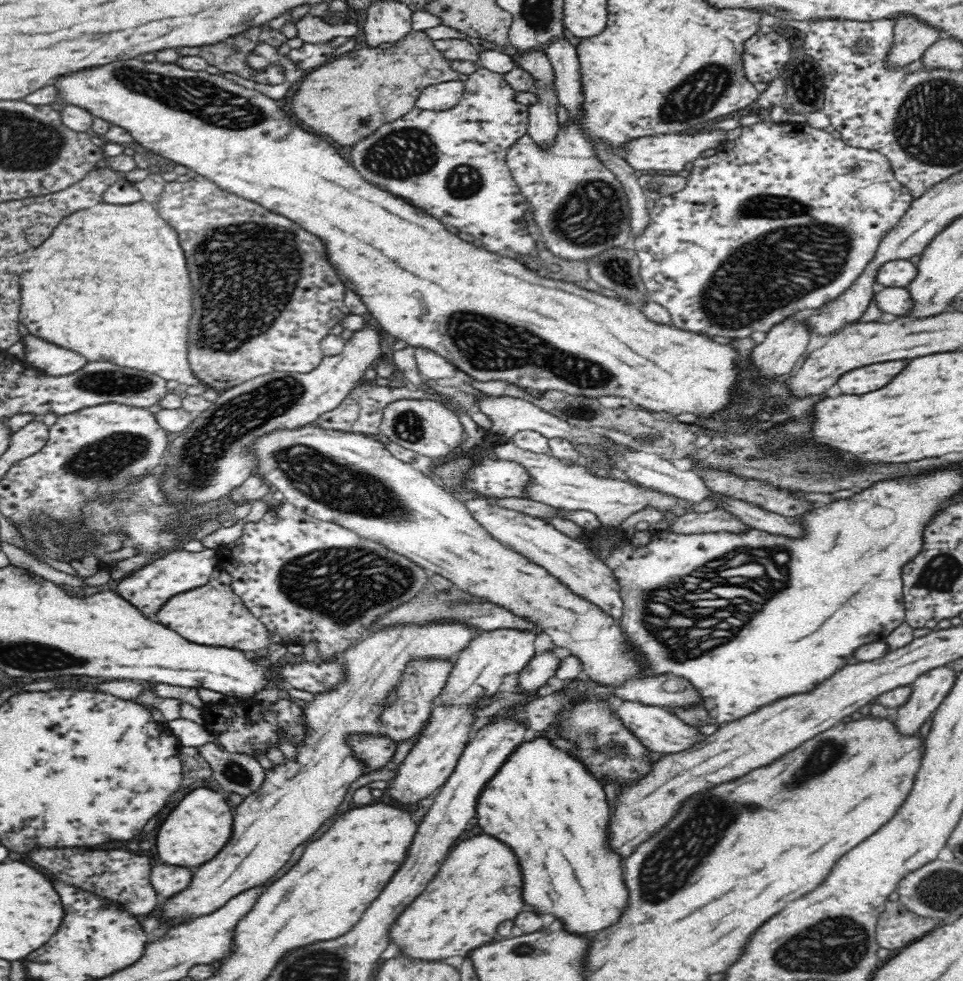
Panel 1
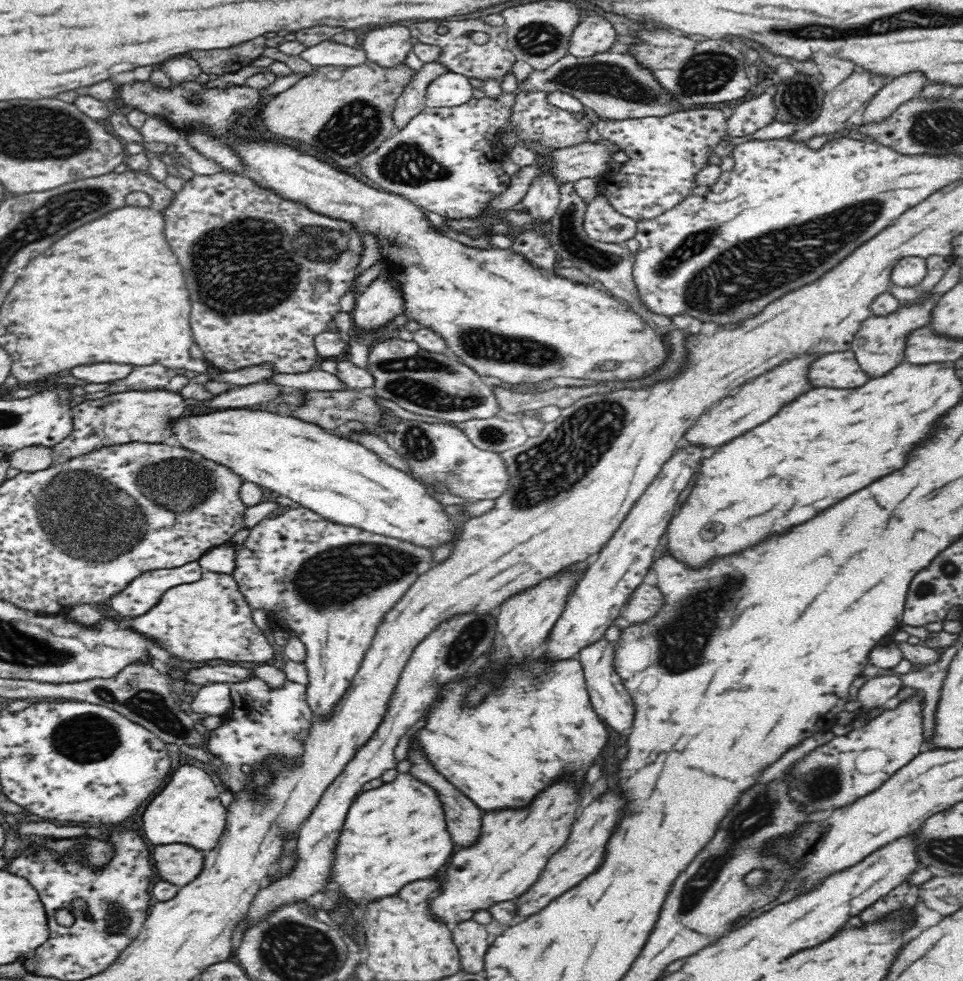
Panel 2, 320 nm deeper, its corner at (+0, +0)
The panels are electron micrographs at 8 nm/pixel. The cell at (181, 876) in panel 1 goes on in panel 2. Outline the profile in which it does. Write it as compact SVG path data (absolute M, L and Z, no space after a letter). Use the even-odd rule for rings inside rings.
M156 845L151 855L156 862L161 880L171 882L180 888L192 882L203 869L203 851L190 845Z

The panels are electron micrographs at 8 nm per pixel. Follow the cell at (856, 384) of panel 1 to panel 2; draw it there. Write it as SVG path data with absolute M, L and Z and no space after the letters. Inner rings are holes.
M850 351L826 353L811 363L808 380L812 386L838 386L838 388L854 388L862 386L868 376L860 370L854 353Z

